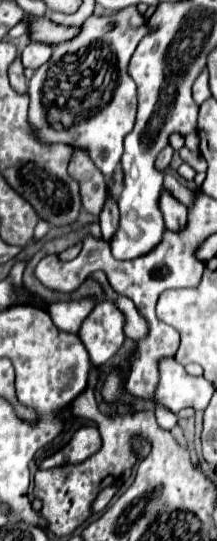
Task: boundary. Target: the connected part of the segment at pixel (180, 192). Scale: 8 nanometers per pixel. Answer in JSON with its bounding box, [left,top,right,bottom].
[165,175,193,205]

